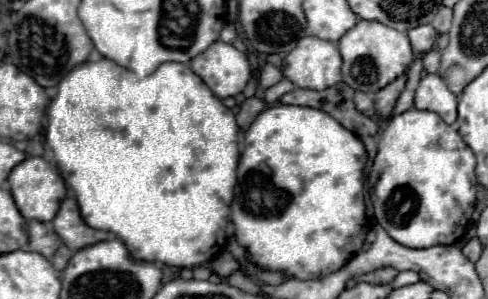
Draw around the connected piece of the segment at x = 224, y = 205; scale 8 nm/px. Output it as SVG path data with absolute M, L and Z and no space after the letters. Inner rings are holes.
M100 59L96 63L82 63L74 67L60 83L58 95L52 99L48 107L48 129L46 129L46 143L54 151L58 171L68 187L74 189L76 201L82 213L82 219L102 231L116 233L124 243L130 255L138 261L160 261L172 267L196 267L212 259L226 245L226 225L230 215L230 203L234 197L234 183L236 183L236 165L238 165L238 125L234 113L222 105L218 97L190 71L184 63L162 63L150 77L136 79L124 67L118 67L110 59Z

